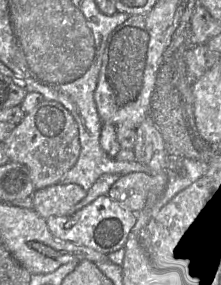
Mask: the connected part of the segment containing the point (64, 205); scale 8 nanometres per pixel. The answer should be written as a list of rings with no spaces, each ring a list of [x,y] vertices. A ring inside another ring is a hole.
[[[55,184],[34,192],[33,210],[44,219],[64,216],[86,195],[87,192],[79,185]]]

